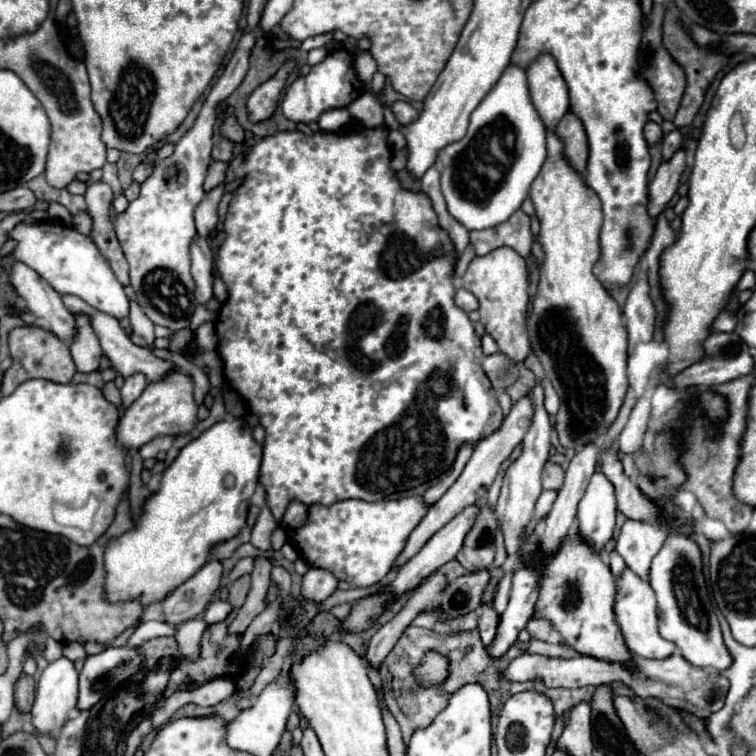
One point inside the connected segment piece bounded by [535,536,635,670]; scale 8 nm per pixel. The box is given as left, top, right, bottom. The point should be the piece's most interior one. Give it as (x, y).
(577, 594)

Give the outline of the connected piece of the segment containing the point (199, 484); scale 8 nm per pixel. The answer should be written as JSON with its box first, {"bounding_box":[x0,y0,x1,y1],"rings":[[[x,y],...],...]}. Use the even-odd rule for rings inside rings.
{"bounding_box":[105,418,263,606],"rings":[[[241,418],[221,420],[191,440],[179,452],[175,462],[163,472],[161,488],[145,502],[141,522],[135,530],[123,534],[121,538],[113,538],[105,548],[105,598],[109,602],[137,600],[143,606],[163,600],[207,562],[213,544],[237,536],[247,520],[247,516],[239,514],[239,508],[243,502],[247,504],[255,492],[261,454],[263,446],[255,442],[251,428]]]}

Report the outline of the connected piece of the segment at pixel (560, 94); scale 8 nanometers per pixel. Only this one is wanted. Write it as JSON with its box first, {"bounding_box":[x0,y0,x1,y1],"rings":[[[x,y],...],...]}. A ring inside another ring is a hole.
{"bounding_box":[527,54,569,130],"rings":[[[543,54],[527,68],[527,82],[531,88],[533,104],[547,130],[555,130],[559,120],[569,112],[567,84],[553,60]]]}

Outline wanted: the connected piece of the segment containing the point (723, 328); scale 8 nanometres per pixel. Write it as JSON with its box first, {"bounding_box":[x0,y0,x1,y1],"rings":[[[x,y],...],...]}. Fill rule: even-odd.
{"bounding_box":[713,310,737,332],"rings":[[[723,310],[723,312],[717,316],[717,320],[713,322],[713,332],[733,332],[733,330],[735,330],[735,324],[737,324],[735,312]]]}

